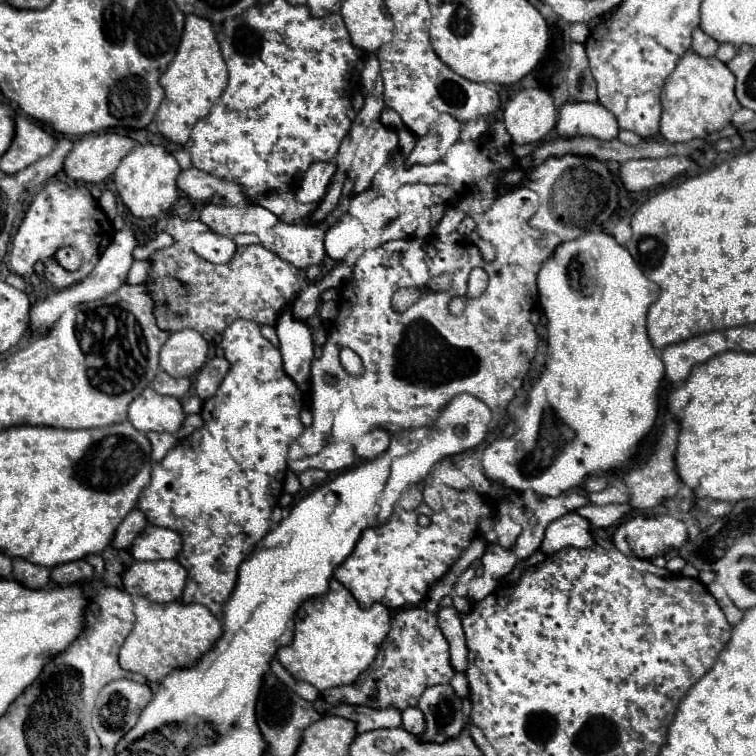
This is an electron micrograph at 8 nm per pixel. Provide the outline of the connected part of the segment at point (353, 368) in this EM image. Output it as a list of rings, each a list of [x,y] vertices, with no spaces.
[[[349,348],[341,350],[341,364],[345,366],[345,370],[349,374],[359,374],[361,372],[361,358],[353,350],[349,350]]]

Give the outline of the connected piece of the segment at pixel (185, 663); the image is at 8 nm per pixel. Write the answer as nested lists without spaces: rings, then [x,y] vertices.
[[[135,596],[133,602],[137,622],[121,644],[119,666],[145,676],[147,680],[159,682],[173,670],[195,666],[195,662],[199,662],[199,658],[203,658],[203,654],[207,654],[207,650],[211,650],[211,646],[223,636],[223,624],[203,604],[163,604],[151,602],[143,596]]]

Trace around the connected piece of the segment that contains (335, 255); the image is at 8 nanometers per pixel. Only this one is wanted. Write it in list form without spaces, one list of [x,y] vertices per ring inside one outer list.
[[[343,212],[343,216],[325,232],[325,252],[331,260],[345,262],[351,248],[357,246],[363,246],[363,226],[353,214]]]

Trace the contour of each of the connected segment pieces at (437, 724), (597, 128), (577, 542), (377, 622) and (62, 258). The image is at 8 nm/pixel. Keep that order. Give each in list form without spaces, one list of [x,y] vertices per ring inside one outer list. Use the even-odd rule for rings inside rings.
[[[437,684],[427,688],[421,698],[419,698],[419,706],[417,706],[423,716],[425,716],[425,726],[427,730],[423,730],[423,734],[419,736],[421,742],[435,742],[435,744],[443,744],[447,742],[447,738],[455,738],[455,734],[461,734],[463,730],[463,722],[461,722],[461,702],[459,698],[453,694],[449,684]]]
[[[573,102],[561,108],[557,128],[561,134],[589,134],[603,140],[617,138],[617,120],[601,104]]]
[[[577,512],[563,514],[547,526],[539,552],[553,554],[565,546],[589,546],[591,538],[587,534],[587,526],[587,520],[583,520]]]
[[[331,580],[327,594],[309,598],[299,608],[299,614],[295,614],[293,642],[279,646],[277,656],[293,678],[305,680],[321,692],[333,686],[351,684],[363,670],[367,670],[377,656],[377,640],[383,640],[387,632],[389,610],[381,602],[363,610],[343,584]]]
[[[61,246],[55,252],[55,260],[59,262],[59,266],[63,266],[65,270],[79,270],[81,266],[81,258],[79,252],[73,246]]]

